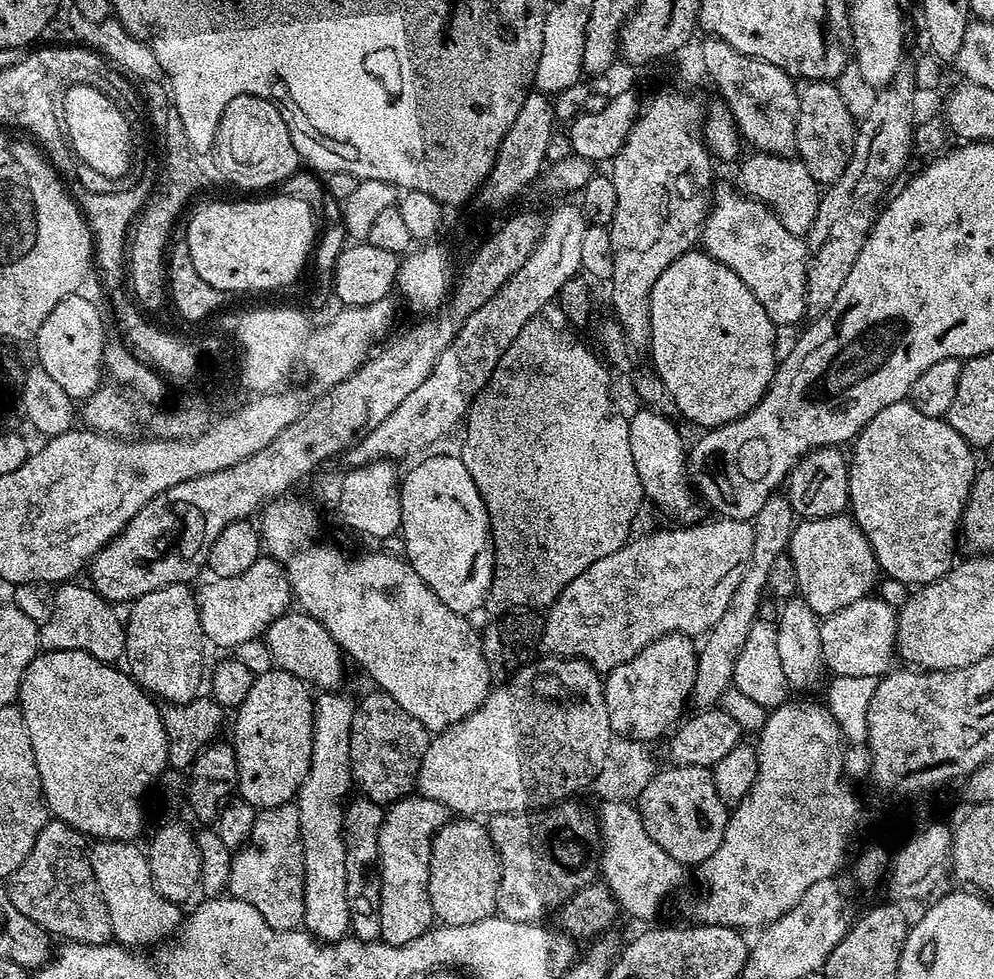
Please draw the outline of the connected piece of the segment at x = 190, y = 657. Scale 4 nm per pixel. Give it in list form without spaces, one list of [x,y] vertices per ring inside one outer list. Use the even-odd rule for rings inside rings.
[[[185,583],[168,584],[150,594],[142,594],[142,598],[131,601],[124,624],[124,655],[132,679],[165,705],[197,699],[201,695],[200,679],[206,676],[206,633],[198,618],[193,591],[187,588]]]

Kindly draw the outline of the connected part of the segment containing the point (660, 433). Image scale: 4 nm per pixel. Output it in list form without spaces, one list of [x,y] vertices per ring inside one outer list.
[[[644,406],[641,412],[631,413],[628,422],[628,437],[630,438],[630,454],[634,454],[634,466],[637,476],[642,482],[645,497],[653,500],[668,516],[673,516],[676,522],[696,522],[701,519],[700,508],[696,505],[696,496],[688,485],[689,457],[686,455],[686,444],[680,441],[680,432],[672,425],[673,421],[662,413]]]

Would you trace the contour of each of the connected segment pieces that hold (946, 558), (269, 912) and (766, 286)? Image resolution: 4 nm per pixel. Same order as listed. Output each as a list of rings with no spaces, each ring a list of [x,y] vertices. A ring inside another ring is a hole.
[[[903,399],[897,404],[891,404],[878,410],[878,414],[874,414],[874,418],[870,418],[868,425],[856,437],[854,447],[856,447],[856,453],[850,456],[848,469],[850,512],[856,525],[866,534],[866,538],[876,555],[876,563],[879,564],[881,573],[887,578],[896,579],[909,586],[923,586],[941,580],[954,566],[952,555],[956,552],[956,540],[958,544],[958,533],[961,531],[964,519],[964,507],[968,505],[968,496],[972,493],[972,483],[976,481],[978,475],[976,460],[972,457],[974,455],[972,445],[964,441],[962,434],[958,434],[958,430],[954,430],[954,426],[950,426],[947,419],[922,414],[922,410],[918,410],[907,399]]]
[[[295,803],[257,811],[248,843],[232,857],[227,891],[250,902],[275,932],[291,932],[304,923],[304,851]]]
[[[735,187],[720,188],[702,229],[702,248],[722,266],[734,270],[758,298],[773,324],[796,324],[806,316],[806,274],[810,263],[808,245],[790,234],[776,213],[761,200],[741,194]]]

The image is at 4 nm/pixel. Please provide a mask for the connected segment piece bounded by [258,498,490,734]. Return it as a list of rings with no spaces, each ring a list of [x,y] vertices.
[[[272,498],[265,503],[268,505],[265,506],[264,513],[260,516],[258,535],[263,551],[271,559],[284,566],[284,571],[288,574],[288,582],[292,587],[295,603],[308,615],[313,616],[318,622],[322,622],[322,626],[334,638],[334,642],[344,653],[345,657],[352,659],[353,656],[372,675],[372,680],[376,683],[373,685],[379,691],[390,694],[390,698],[394,698],[394,702],[398,702],[398,706],[402,706],[402,710],[406,710],[406,714],[414,714],[414,718],[418,718],[418,722],[422,722],[429,733],[439,733],[451,727],[452,724],[466,719],[471,712],[475,711],[483,703],[490,691],[488,663],[484,657],[482,640],[477,633],[476,636],[472,633],[471,626],[464,621],[467,619],[461,613],[450,610],[450,606],[443,604],[438,598],[438,594],[434,594],[434,590],[430,590],[430,586],[426,586],[426,582],[422,582],[422,578],[418,578],[418,574],[408,563],[407,559],[401,558],[399,555],[396,557],[391,556],[388,552],[368,552],[365,556],[358,557],[357,560],[351,560],[346,553],[339,552],[336,548],[327,548],[324,544],[315,544],[312,539],[315,538],[316,531],[320,528],[320,520],[316,517],[315,510],[310,505],[303,504],[300,500],[284,499],[288,498]]]

